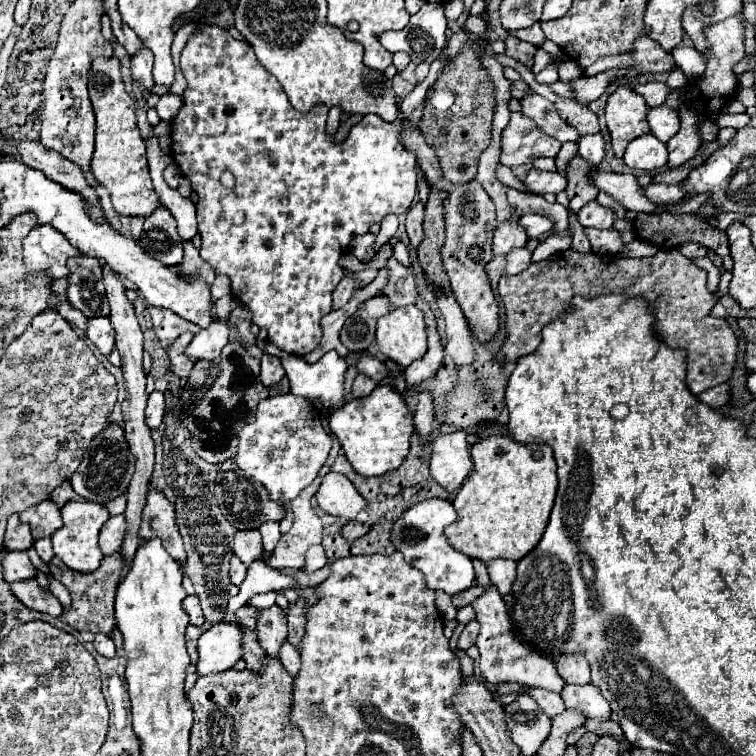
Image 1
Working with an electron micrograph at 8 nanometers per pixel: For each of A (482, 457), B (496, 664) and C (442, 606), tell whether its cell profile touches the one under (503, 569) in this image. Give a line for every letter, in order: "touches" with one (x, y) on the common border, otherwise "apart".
A: touches (502, 558)
B: touches (496, 589)
C: apart

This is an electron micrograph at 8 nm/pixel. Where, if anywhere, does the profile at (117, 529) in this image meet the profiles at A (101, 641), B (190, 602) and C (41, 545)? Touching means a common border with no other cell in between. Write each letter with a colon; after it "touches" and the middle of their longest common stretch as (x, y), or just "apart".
A: apart
B: apart
C: apart

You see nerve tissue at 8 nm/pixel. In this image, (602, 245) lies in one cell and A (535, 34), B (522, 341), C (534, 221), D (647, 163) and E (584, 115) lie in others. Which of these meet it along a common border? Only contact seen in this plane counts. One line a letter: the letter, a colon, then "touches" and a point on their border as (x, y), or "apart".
A: apart
B: touches (604, 253)
C: apart
D: apart
E: apart

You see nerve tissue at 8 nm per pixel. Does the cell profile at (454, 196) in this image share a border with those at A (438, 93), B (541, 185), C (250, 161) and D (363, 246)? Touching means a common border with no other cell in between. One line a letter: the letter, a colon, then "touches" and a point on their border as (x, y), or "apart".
A: touches (438, 159)
B: apart
C: touches (407, 147)
D: apart

